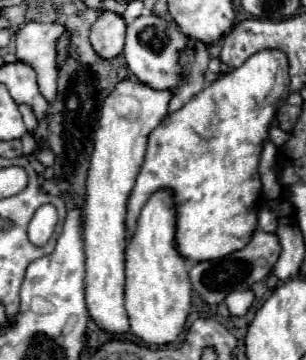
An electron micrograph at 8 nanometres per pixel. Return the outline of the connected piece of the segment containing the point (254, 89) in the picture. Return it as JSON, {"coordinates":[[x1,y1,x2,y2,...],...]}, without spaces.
{"coordinates":[[263,49,261,53,255,53,253,57,249,57,241,67,231,69,227,75,223,75,221,79,217,79,213,85,209,85,207,89,203,89,195,99,191,99,187,105,183,105,179,111,175,111,173,115,165,117,165,121,159,123,159,127,155,127,149,135,149,143,147,143,147,157,141,165,141,171,137,175,137,183,133,187,133,193,129,197,129,207,127,207,127,231,133,233,133,225,139,217,141,207,145,205,145,201,153,195,153,191,163,189,163,187,171,187,175,191,175,205,177,205,177,249,185,259,195,259,195,261,209,261,209,259,221,259,233,251,243,249,251,237,253,231,257,229,257,199,261,193,261,177,259,177,259,159,261,159,261,151,263,145,269,141,269,129,273,125,275,113,281,107,281,103,287,99,289,95,289,63,287,63,287,55,279,49]]}

